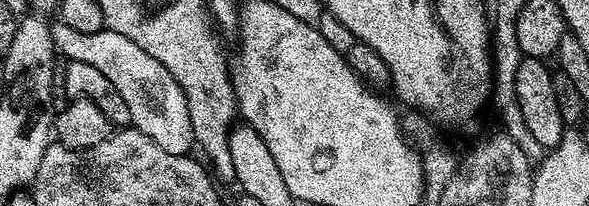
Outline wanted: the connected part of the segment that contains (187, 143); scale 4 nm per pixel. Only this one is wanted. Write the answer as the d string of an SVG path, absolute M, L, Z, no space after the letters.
M59 21L53 22L51 28L57 52L67 62L86 61L86 65L94 65L94 69L99 69L108 80L114 81L114 89L118 89L118 94L130 108L131 126L135 130L146 133L146 137L150 137L154 145L166 149L166 153L187 155L193 150L188 98L182 85L178 85L162 61L150 57L146 49L134 45L134 41L130 41L130 37L122 37L122 33L107 29L98 33L78 33Z

